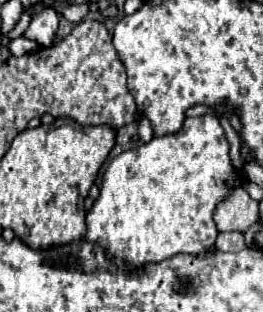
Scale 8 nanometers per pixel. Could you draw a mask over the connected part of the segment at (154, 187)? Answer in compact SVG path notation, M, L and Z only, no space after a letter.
M214 114L186 118L180 132L156 136L148 144L126 150L110 162L104 172L100 198L86 216L86 240L100 244L116 258L126 258L126 262L132 266L144 266L144 262L162 262L174 254L208 252L218 238L214 208L232 194L232 188L238 188L240 184L242 172L232 166L230 144L218 118Z

